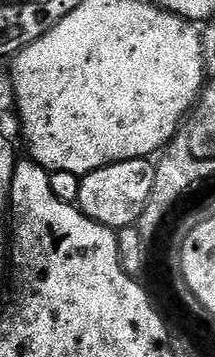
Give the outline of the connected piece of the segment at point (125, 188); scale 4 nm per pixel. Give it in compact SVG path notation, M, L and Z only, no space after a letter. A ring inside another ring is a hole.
M144 157L116 161L107 167L99 167L81 178L77 208L95 223L106 225L114 231L136 226L138 219L151 199L151 187L155 187L156 164Z

